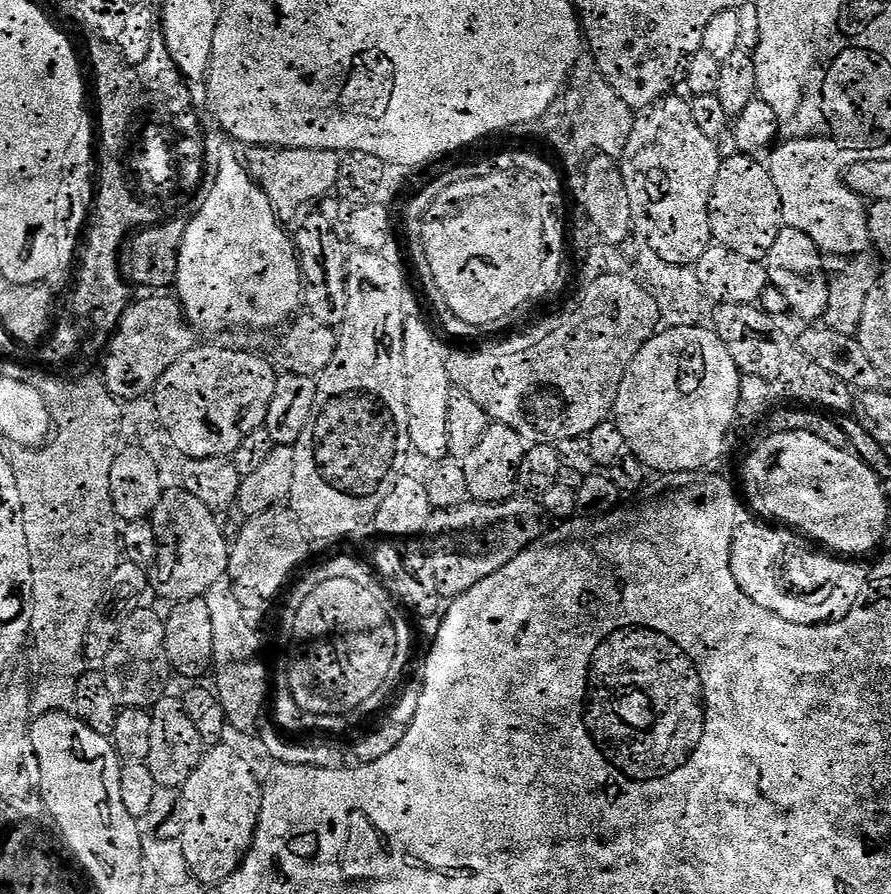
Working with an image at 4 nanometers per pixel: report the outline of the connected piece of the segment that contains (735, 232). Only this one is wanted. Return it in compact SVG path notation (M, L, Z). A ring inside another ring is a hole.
M743 154L731 155L725 155L721 159L718 178L714 178L712 196L708 199L708 221L712 238L726 250L734 250L734 254L763 261L767 257L770 246L774 246L774 238L778 238L782 227L778 189L774 186L774 178L770 178L767 167L759 159Z

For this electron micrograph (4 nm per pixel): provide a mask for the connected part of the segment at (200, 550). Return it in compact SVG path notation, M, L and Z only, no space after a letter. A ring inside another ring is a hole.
M165 487L155 503L150 517L152 529L156 538L155 558L147 567L146 582L153 592L160 598L168 600L167 603L180 603L184 600L193 600L203 597L203 594L218 582L219 578L227 575L230 544L225 540L222 530L217 522L217 515L211 511L204 502L196 498L183 487Z

